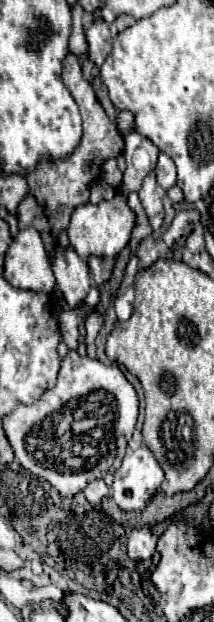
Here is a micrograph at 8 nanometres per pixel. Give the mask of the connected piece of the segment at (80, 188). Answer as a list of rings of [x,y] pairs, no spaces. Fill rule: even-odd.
[[[71,52],[63,60],[63,82],[69,88],[75,102],[79,104],[79,110],[81,110],[81,116],[83,116],[81,142],[69,158],[43,158],[43,160],[37,162],[35,170],[31,170],[27,174],[29,194],[17,208],[19,228],[25,228],[25,226],[37,228],[43,236],[47,250],[51,250],[57,244],[57,232],[67,228],[73,208],[77,208],[77,204],[85,204],[89,200],[89,184],[99,180],[99,174],[101,174],[99,166],[109,158],[121,156],[121,152],[125,148],[123,136],[117,132],[115,124],[109,120],[103,106],[95,98],[93,86],[81,74],[79,58]],[[43,216],[47,218],[51,230],[43,230]]]

